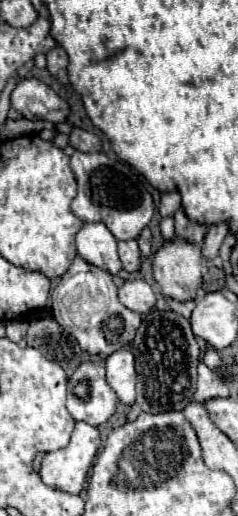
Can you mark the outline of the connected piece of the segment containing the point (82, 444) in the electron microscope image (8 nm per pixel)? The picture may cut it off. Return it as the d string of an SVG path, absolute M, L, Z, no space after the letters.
M76 422L70 444L56 452L46 452L38 472L42 482L62 492L80 494L98 446L98 430L86 422Z

